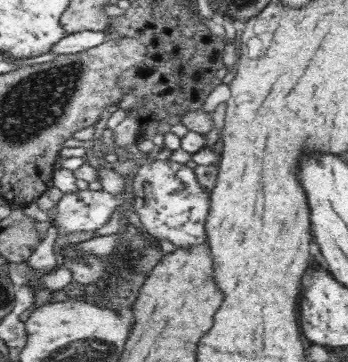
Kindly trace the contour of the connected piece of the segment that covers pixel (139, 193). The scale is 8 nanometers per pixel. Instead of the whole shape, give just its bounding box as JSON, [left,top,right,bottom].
[130,159,210,248]

